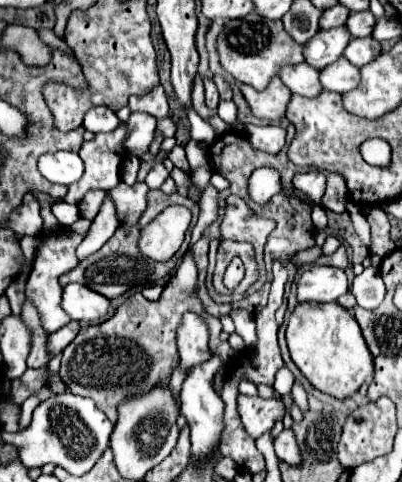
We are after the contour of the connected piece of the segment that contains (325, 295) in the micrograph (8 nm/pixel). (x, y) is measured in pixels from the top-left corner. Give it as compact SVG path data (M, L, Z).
M313 267L305 271L297 283L299 303L331 303L349 291L349 281L343 269Z

